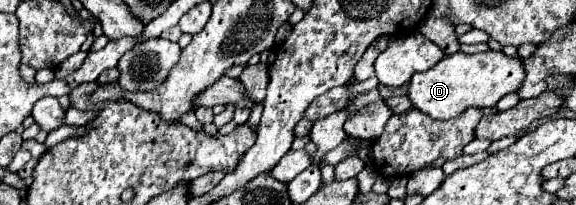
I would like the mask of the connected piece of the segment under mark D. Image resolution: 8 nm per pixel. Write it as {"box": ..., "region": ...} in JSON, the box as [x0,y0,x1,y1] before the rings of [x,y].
{"box":[408,50,524,120],"region":[[[486,50],[480,54],[456,52],[452,56],[444,56],[430,70],[414,74],[408,84],[408,98],[412,100],[414,108],[418,108],[426,116],[448,120],[462,114],[470,106],[496,106],[502,96],[516,92],[522,86],[524,76],[524,64],[518,56],[510,58],[504,52],[494,50]]]}

